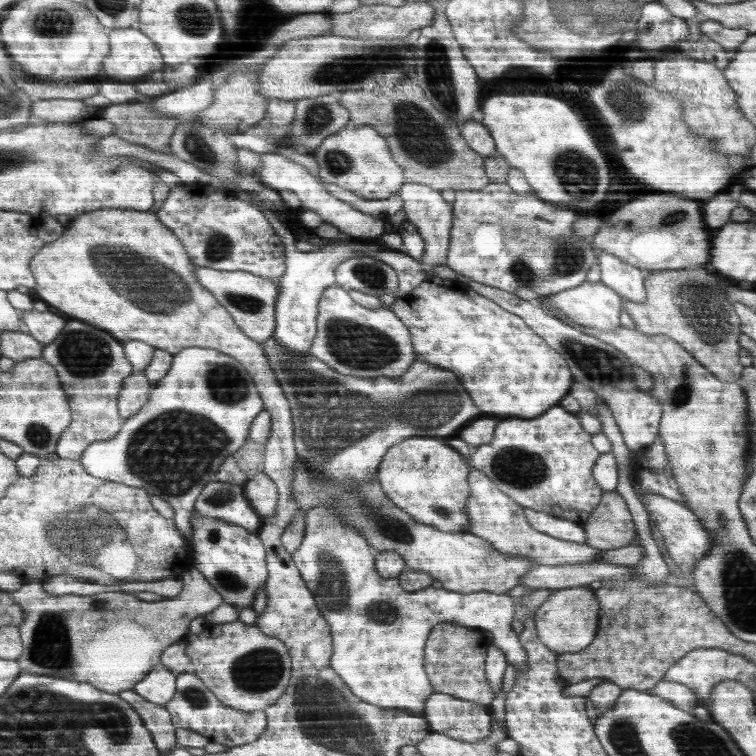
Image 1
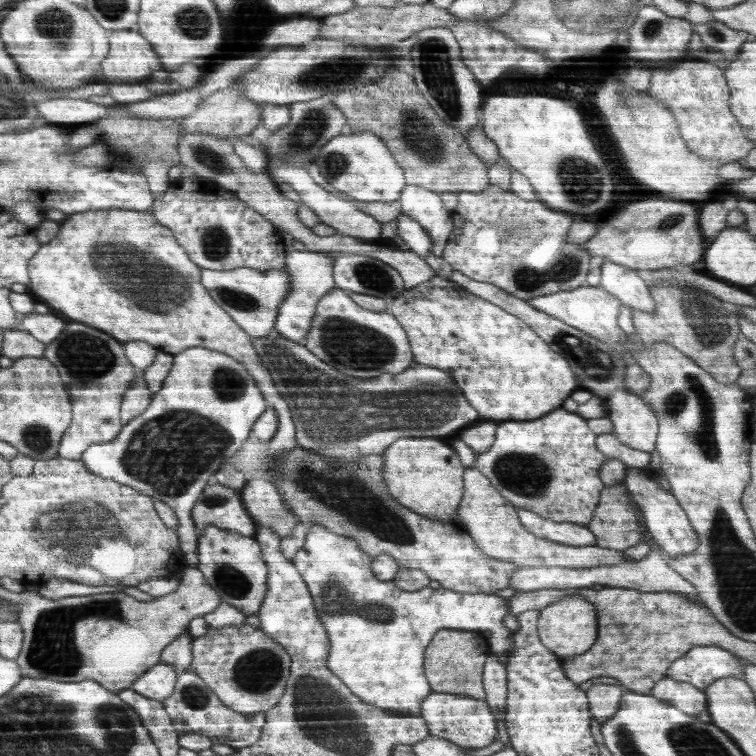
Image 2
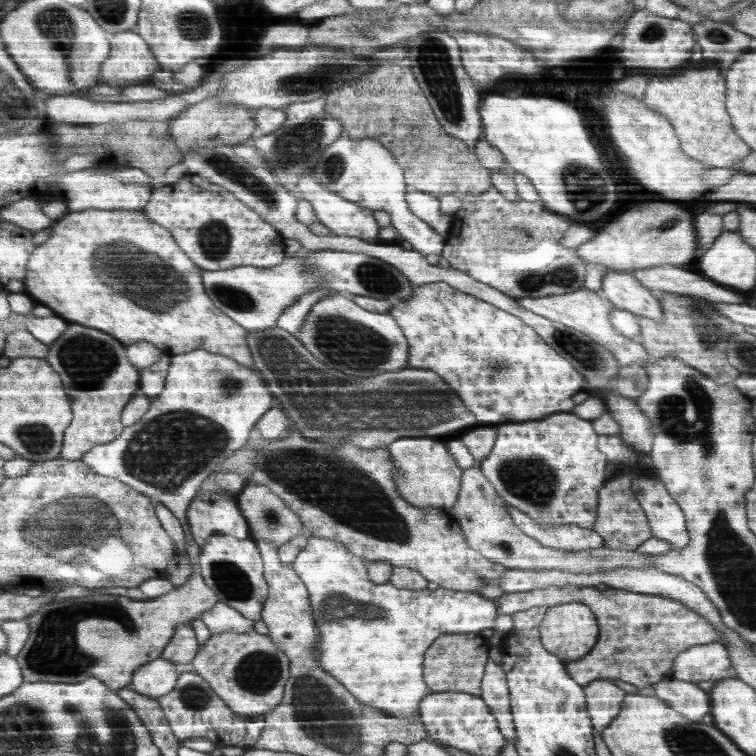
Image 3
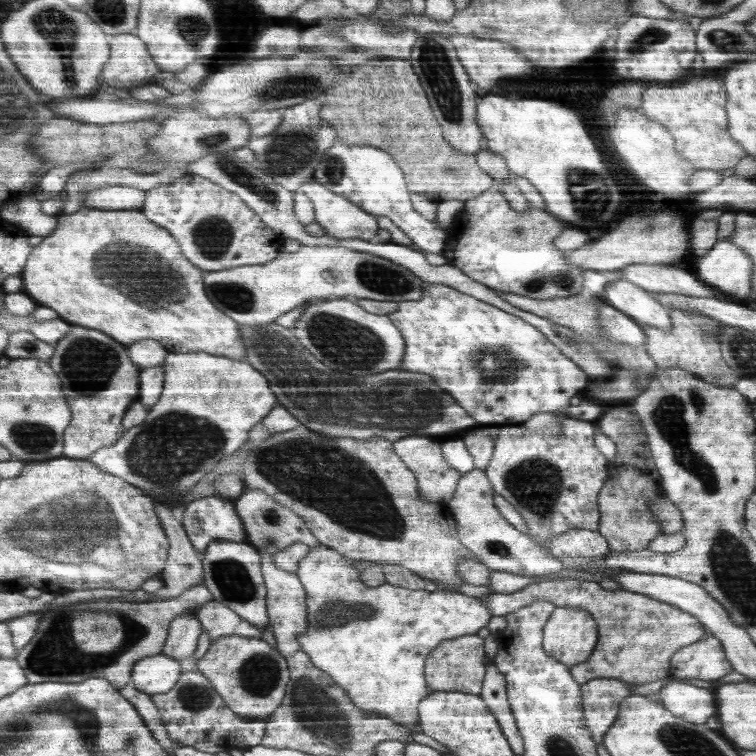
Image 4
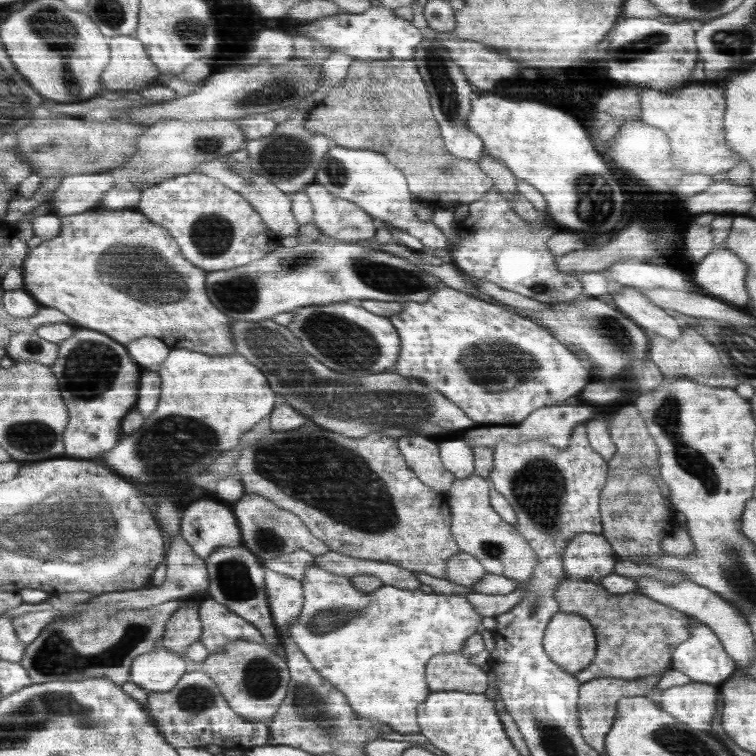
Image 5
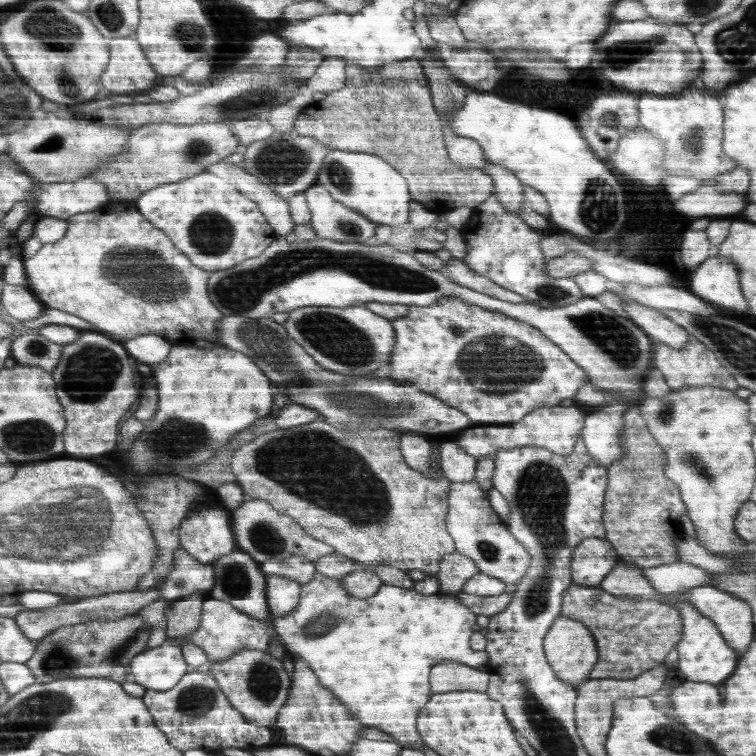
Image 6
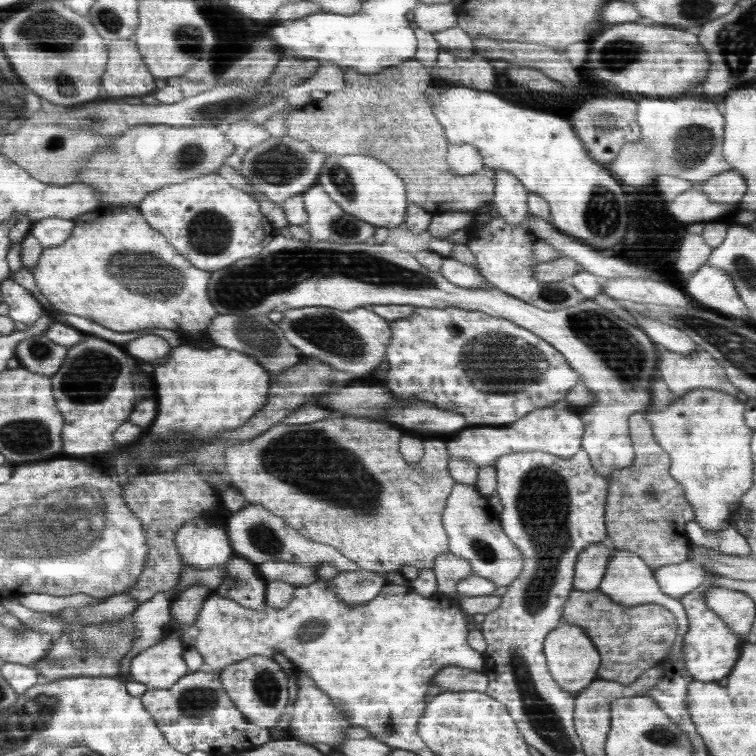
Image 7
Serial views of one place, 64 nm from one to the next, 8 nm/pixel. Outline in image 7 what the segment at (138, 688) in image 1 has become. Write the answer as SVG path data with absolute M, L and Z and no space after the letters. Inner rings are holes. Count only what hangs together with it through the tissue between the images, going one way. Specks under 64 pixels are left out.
M168 632L158 644L140 652L131 660L129 678L146 685L147 689L170 689L189 672L190 662L184 658L185 649L179 634Z

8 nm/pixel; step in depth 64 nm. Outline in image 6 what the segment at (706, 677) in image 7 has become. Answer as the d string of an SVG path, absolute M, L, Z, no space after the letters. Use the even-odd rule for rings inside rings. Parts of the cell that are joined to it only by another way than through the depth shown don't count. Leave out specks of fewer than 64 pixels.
M685 600L678 609L682 614L684 622L684 636L681 638L680 644L677 645L677 670L682 672L687 681L722 685L733 674L734 670L737 669L740 658L738 658L737 654L733 653L729 643L725 641L724 635L717 629L712 619L701 614L697 608L693 607L689 600Z

